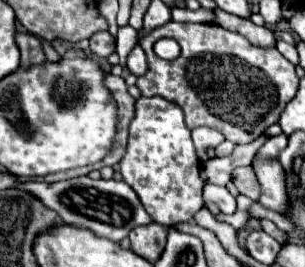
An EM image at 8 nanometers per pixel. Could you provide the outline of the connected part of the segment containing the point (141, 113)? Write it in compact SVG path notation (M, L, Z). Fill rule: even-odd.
M140 97L136 101L136 117L130 125L128 149L120 161L120 173L134 187L152 221L160 225L170 227L190 221L204 207L200 159L190 129L186 129L182 109L164 97Z

